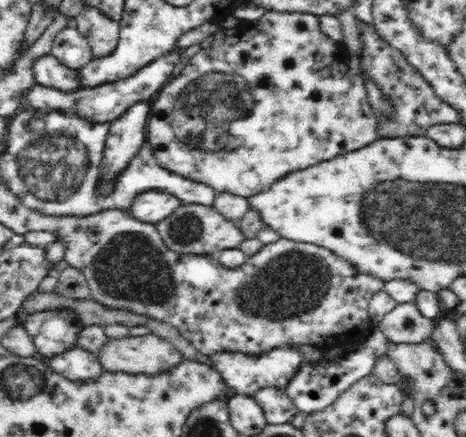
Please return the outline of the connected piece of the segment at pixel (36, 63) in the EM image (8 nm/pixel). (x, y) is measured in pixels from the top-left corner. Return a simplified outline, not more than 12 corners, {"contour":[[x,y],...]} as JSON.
{"contour":[[50,54],[35,58],[36,83],[65,92],[82,88],[75,69]]}

